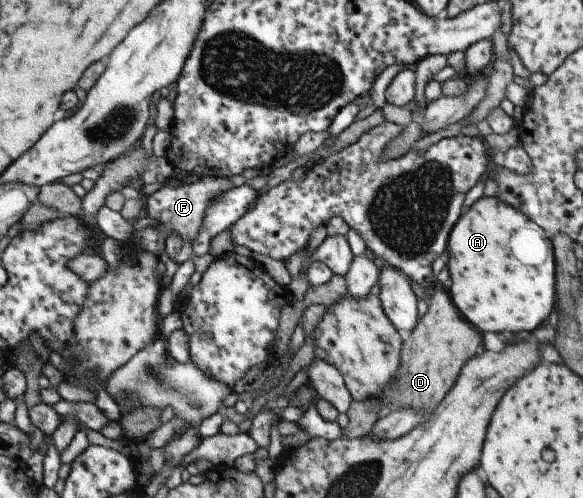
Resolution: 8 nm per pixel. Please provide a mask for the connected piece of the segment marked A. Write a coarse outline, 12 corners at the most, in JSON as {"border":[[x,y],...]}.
{"border":[[497,196],[464,209],[446,291],[479,333],[552,313],[550,238]]}

